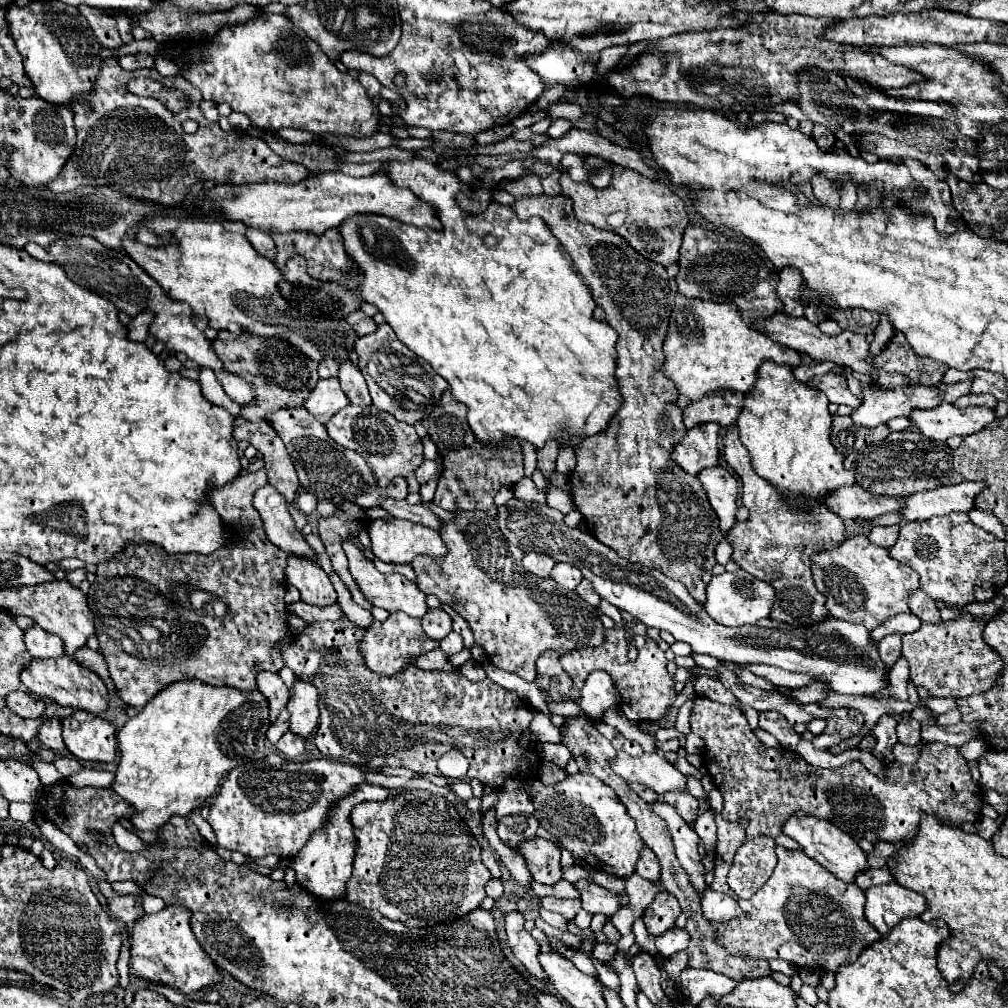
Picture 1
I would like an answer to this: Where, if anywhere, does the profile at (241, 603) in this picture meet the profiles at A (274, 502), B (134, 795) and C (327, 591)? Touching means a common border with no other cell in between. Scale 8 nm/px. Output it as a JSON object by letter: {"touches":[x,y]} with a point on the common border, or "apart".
{"A":{"touches":[262,522]},"B":{"touches":[202,683]},"C":{"touches":[285,569]}}

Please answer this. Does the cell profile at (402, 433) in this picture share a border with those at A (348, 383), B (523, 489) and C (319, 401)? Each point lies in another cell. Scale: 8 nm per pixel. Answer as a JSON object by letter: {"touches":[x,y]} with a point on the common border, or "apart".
{"A":{"touches":[360,404]},"B":"apart","C":{"touches":[336,412]}}

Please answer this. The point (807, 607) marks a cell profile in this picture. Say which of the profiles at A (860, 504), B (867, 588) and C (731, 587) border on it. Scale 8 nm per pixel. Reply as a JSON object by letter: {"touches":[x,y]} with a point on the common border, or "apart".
{"A":{"touches":[833,512]},"B":{"touches":[813,577]},"C":{"touches":[765,582]}}

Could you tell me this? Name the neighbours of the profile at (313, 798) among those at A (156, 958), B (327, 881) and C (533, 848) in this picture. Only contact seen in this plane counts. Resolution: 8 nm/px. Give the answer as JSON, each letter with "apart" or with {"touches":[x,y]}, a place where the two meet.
{"A":"apart","B":{"touches":[328,818]},"C":"apart"}

